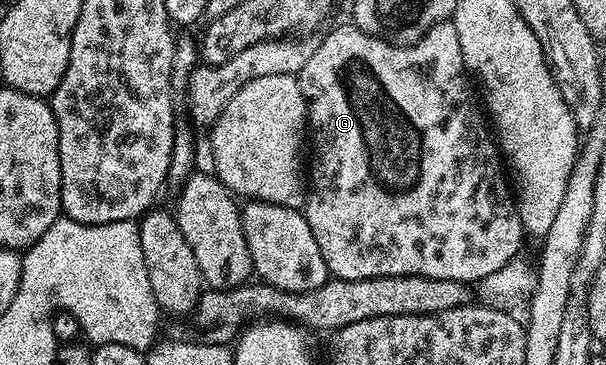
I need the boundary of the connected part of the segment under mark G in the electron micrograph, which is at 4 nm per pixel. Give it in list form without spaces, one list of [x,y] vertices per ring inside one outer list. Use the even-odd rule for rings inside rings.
[[[452,19],[431,26],[424,38],[413,44],[391,44],[387,40],[382,40],[380,36],[367,34],[352,23],[346,22],[342,28],[327,33],[322,38],[321,45],[318,43],[314,47],[307,62],[301,67],[299,79],[307,105],[311,144],[313,140],[313,161],[310,164],[308,161],[307,164],[307,195],[303,211],[311,226],[311,234],[315,234],[315,242],[319,242],[323,262],[327,262],[330,273],[336,279],[426,276],[451,278],[472,285],[487,278],[487,274],[495,274],[495,270],[507,266],[507,262],[511,262],[522,251],[521,240],[524,241],[526,235],[517,213],[517,201],[511,191],[506,169],[503,167],[499,145],[487,123],[487,116],[479,103],[478,93],[471,83],[471,76],[463,58],[463,49],[459,47],[459,34],[455,31]]]

